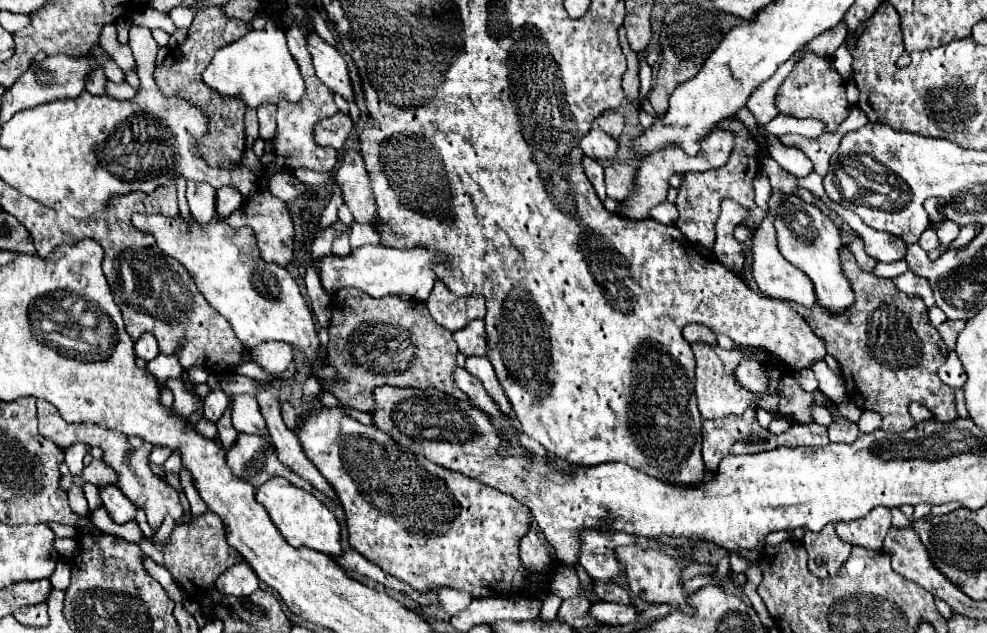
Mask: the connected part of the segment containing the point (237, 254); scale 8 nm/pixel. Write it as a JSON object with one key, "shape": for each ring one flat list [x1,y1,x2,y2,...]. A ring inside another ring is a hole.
{"shape":[[134,213,132,225,142,233,152,233,156,245,188,269,206,301,228,319,244,347,256,347,270,339,286,341,296,353,302,351,310,363,314,361,318,337,310,307,286,267,262,261,258,241,250,227,232,229,226,219,214,219,210,225,202,227,194,223,192,215,186,219,182,215,166,217,146,213]]}

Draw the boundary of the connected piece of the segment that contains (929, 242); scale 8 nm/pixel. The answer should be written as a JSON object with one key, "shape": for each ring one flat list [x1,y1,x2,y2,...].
{"shape":[[926,229,926,231,922,233,918,245,920,245,924,251,932,251,932,249,936,249,936,247,938,247,938,237,936,237,936,233,934,233,932,229]]}

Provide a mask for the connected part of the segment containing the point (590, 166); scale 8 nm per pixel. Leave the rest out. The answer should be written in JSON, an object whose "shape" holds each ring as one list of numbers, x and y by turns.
{"shape":[[584,157,582,165,584,165,584,173,586,173,588,181,592,183,596,195,600,197,600,201,604,201,606,199,606,191,604,191,604,171,602,171,602,165,598,161,594,161,592,157]]}

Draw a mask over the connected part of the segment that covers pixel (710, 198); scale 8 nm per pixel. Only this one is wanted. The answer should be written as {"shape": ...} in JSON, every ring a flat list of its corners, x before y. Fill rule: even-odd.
{"shape":[[730,117,728,121,718,123,718,129,730,131,734,133,734,149,730,153,730,159,726,165,718,167,718,169,710,169,704,173,684,173,682,175,682,183,678,187,678,199,676,199,676,207,680,211,680,219,676,221,676,227,690,239,690,241,698,241,704,247,712,249,714,241,716,241,716,219,720,215,720,203,724,199,732,199,736,203,740,203,742,207,750,209,750,223,746,221,746,227,756,231,758,223,762,219,766,219,766,211,760,209,754,201,754,177,758,175,758,141,752,137,752,133,748,131,748,127,736,119]]}

